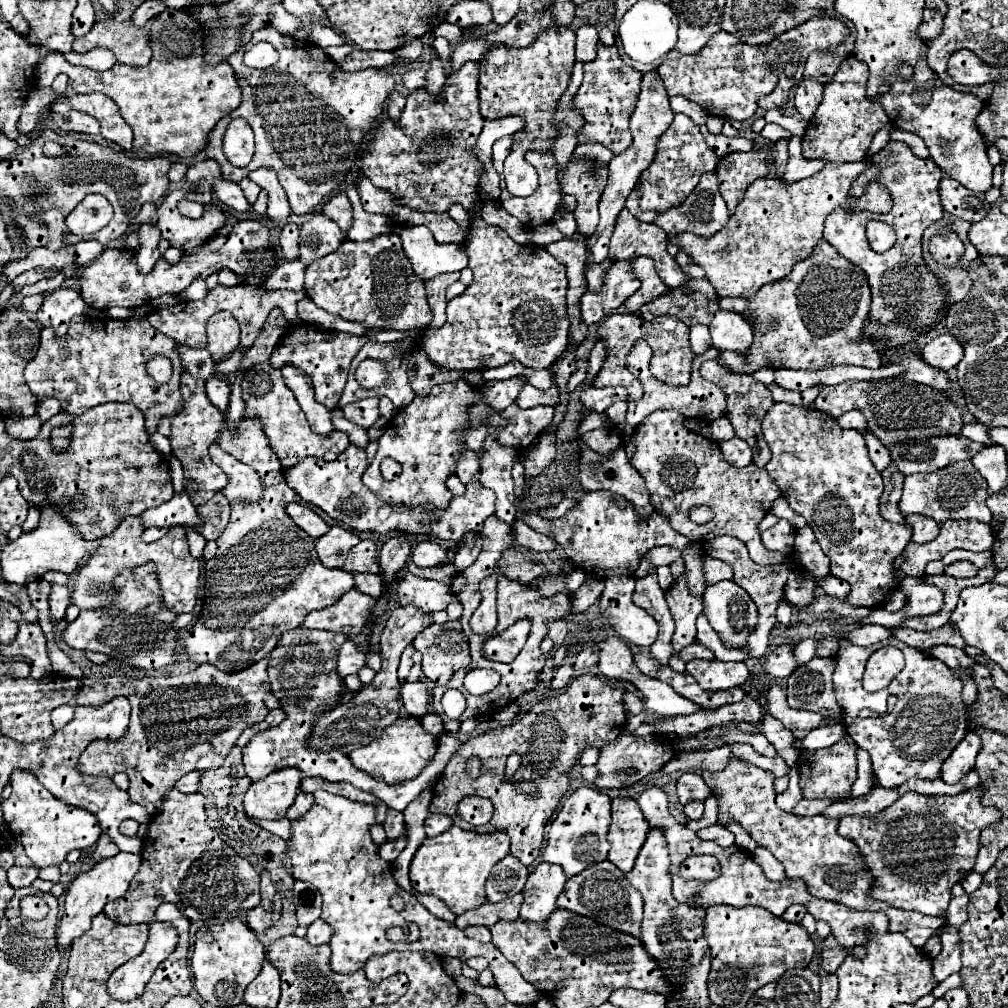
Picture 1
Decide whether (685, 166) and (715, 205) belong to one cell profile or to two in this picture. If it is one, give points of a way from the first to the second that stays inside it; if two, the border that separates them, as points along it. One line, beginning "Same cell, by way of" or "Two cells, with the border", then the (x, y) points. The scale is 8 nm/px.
Two cells, with the border (659, 214), (670, 209), (670, 207), (681, 205), (681, 202), (684, 202), (684, 199), (696, 188), (700, 177), (704, 173), (715, 171)

